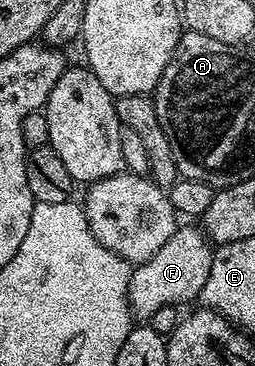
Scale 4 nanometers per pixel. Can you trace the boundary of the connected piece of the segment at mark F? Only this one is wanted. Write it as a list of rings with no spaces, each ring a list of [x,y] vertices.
[[[178,226],[168,242],[148,258],[137,265],[130,273],[128,282],[128,302],[135,317],[148,318],[160,310],[160,306],[182,306],[185,300],[197,301],[202,294],[204,282],[212,270],[214,248],[201,227],[184,228]]]

